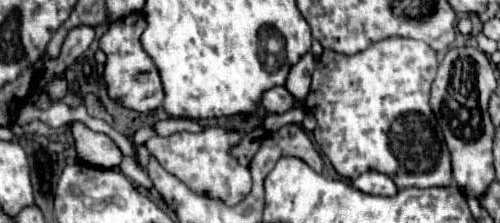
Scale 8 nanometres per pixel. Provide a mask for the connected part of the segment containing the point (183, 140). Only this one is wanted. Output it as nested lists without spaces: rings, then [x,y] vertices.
[[[206,127],[202,133],[180,131],[180,133],[172,133],[170,137],[154,135],[146,141],[146,147],[150,155],[156,157],[168,173],[184,181],[192,191],[196,191],[198,195],[206,195],[210,199],[220,199],[232,207],[240,203],[250,193],[250,187],[252,187],[250,171],[242,167],[228,153],[230,145],[238,143],[240,139],[242,139],[240,133],[230,133],[218,127]]]

